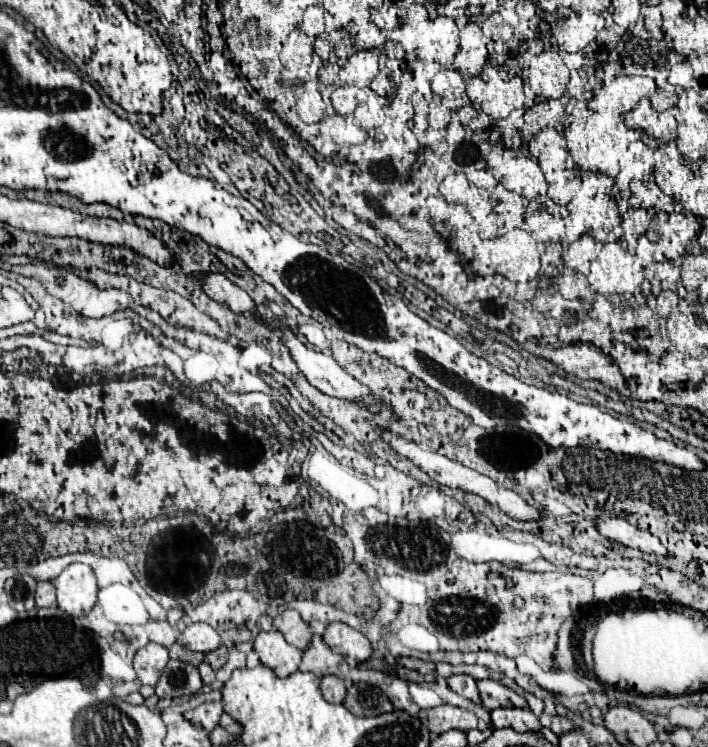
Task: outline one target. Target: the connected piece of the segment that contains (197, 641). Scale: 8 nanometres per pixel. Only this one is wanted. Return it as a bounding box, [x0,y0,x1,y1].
[181,622,221,652]

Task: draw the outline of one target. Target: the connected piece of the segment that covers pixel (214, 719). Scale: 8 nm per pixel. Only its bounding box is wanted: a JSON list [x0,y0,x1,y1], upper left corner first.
[187,700,223,730]

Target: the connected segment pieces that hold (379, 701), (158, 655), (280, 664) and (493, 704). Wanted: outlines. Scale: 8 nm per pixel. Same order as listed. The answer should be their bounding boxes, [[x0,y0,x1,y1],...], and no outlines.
[[343,682,393,716],[133,644,169,686],[253,630,303,678],[477,678,527,710]]

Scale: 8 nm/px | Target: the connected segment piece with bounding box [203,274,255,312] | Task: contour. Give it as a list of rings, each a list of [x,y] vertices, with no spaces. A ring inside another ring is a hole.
[[[211,274],[203,280],[203,286],[205,286],[205,292],[213,300],[227,304],[233,312],[251,312],[255,308],[253,300],[247,296],[247,292],[243,292],[239,286],[235,286],[225,276]]]

